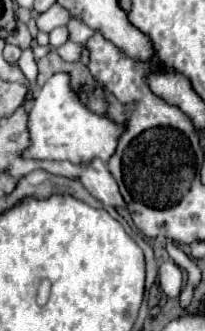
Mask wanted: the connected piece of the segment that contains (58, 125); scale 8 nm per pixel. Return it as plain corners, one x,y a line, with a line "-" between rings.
55,73
37,93
31,111
29,111
29,133
31,147
23,151
23,157
31,159
57,159
71,161
77,165
91,163
93,159
109,161
117,139
125,131
125,125
117,125
107,115
97,115
77,99
75,89
71,87
69,73

